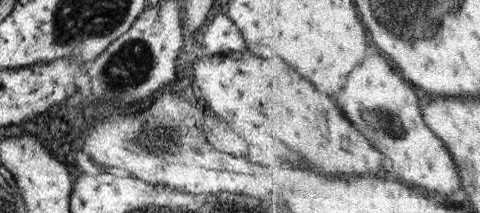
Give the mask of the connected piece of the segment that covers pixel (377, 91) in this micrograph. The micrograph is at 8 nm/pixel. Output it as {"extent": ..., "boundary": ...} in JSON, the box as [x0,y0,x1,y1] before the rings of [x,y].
{"extent":[337,53,462,195],"boundary":[[[377,53],[369,55],[365,63],[349,73],[347,85],[337,101],[349,119],[353,119],[353,125],[390,159],[392,177],[429,191],[453,195],[462,189],[457,160],[449,152],[446,142],[425,121],[422,112],[424,97],[425,93],[415,92],[401,75],[397,75],[389,61]]]}

